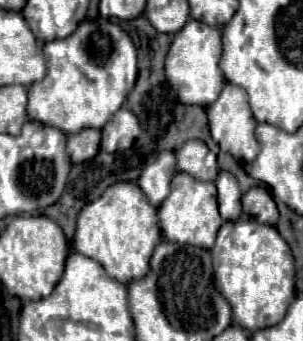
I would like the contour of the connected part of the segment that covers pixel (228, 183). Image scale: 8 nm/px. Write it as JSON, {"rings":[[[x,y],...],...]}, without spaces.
{"rings":[[[219,171],[217,179],[217,201],[219,201],[219,213],[225,221],[237,221],[241,217],[241,189],[233,173]]]}

